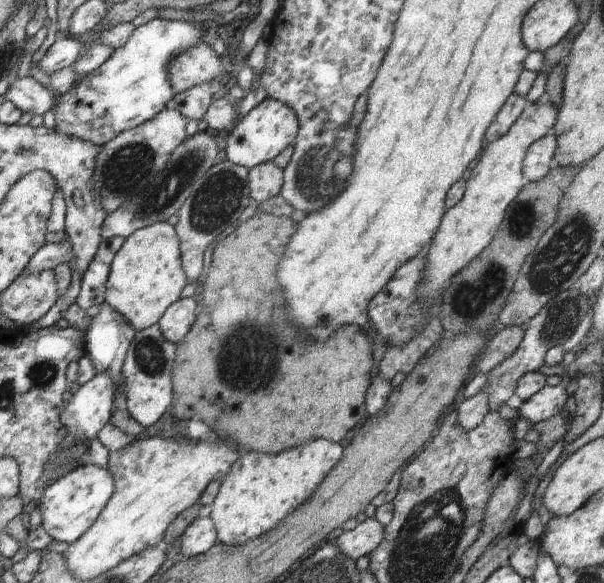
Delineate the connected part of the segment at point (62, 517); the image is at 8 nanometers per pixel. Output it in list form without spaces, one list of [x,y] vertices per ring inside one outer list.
[[[90,463],[78,467],[51,483],[42,493],[42,499],[37,505],[42,515],[41,525],[55,541],[74,543],[92,527],[112,495],[114,495],[114,479],[107,468]]]

